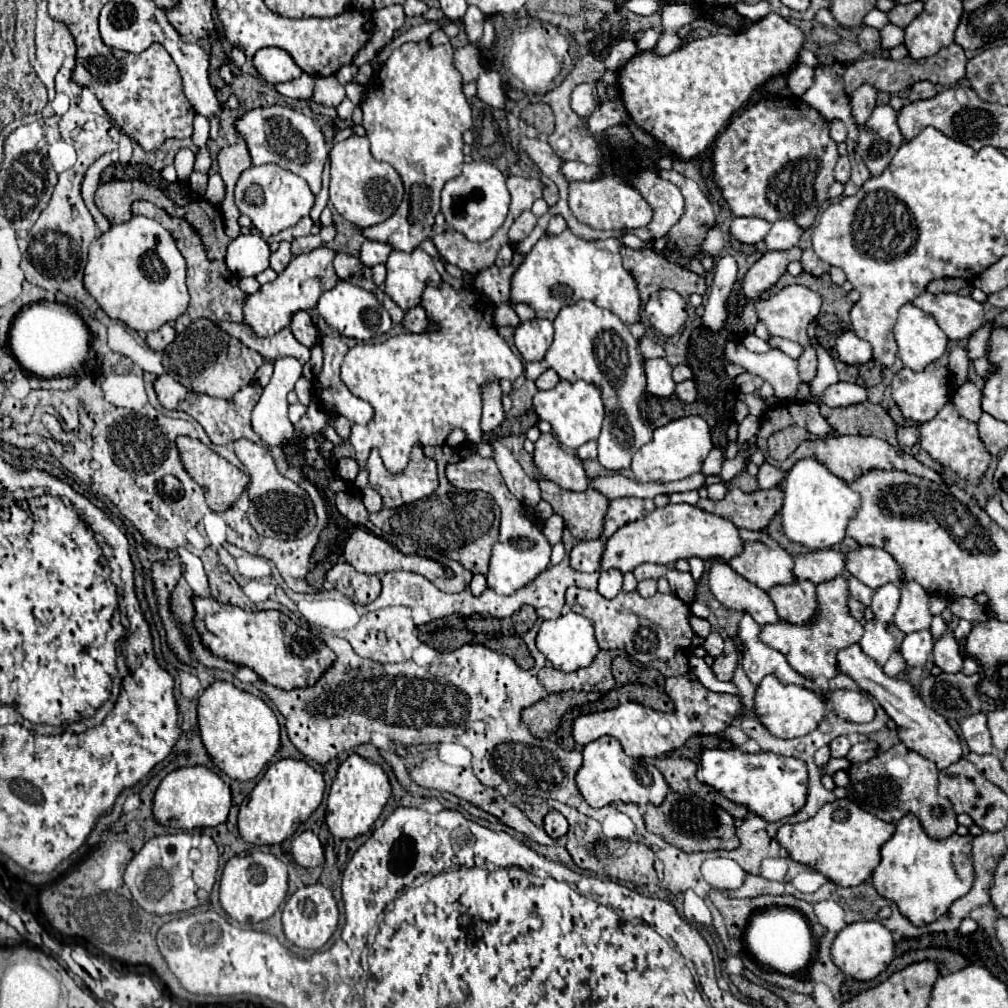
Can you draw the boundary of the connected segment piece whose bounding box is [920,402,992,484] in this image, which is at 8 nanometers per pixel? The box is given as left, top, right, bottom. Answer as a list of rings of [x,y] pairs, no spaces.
[[[948,402],[932,420],[920,424],[920,446],[936,462],[950,468],[952,472],[956,472],[960,478],[964,478],[970,484],[982,484],[986,470],[992,462],[992,454],[986,450],[978,434],[978,424],[960,416],[952,402]]]

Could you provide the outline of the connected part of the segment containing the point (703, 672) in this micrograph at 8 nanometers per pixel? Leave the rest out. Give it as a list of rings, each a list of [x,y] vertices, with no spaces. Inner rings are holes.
[[[690,652],[688,654],[688,666],[690,666],[690,670],[696,674],[696,678],[708,688],[708,690],[712,690],[712,692],[728,692],[728,694],[738,694],[738,690],[736,690],[736,686],[732,684],[732,682],[720,682],[714,674],[712,674],[712,670],[710,670],[710,666],[702,660],[702,658],[698,658],[694,652]]]

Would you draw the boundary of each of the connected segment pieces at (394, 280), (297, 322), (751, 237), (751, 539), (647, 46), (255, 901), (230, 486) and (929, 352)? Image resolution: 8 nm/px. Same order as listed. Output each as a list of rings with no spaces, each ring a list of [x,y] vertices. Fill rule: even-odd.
[[[414,248],[412,252],[392,250],[384,266],[386,266],[384,292],[402,310],[410,310],[420,304],[424,280],[430,280],[434,286],[440,284],[440,274],[434,268],[432,258],[422,248]]]
[[[294,312],[290,320],[290,330],[300,344],[306,344],[308,348],[316,344],[316,330],[308,312]]]
[[[732,218],[730,234],[744,244],[756,244],[756,242],[764,240],[770,226],[772,224],[762,218]]]
[[[740,530],[744,550],[730,560],[730,566],[756,584],[762,590],[770,590],[774,584],[790,584],[796,580],[792,574],[794,560],[786,550],[778,546],[766,532]]]
[[[646,30],[646,32],[642,34],[642,38],[636,42],[636,44],[638,44],[638,52],[652,50],[652,48],[656,46],[658,38],[660,38],[660,34],[658,34],[658,32],[654,32],[654,30]]]
[[[262,850],[242,852],[230,858],[224,866],[220,880],[220,904],[224,912],[240,924],[262,922],[280,908],[280,902],[286,898],[286,890],[288,890],[288,868],[282,860]]]
[[[178,436],[176,440],[176,448],[182,460],[182,466],[186,468],[186,472],[190,474],[190,478],[202,486],[204,494],[206,494],[206,502],[214,512],[222,512],[226,508],[230,508],[240,494],[246,490],[250,478],[248,474],[240,472],[236,466],[232,466],[228,460],[224,460],[222,456],[218,456],[216,452],[212,452],[208,446],[204,446],[200,440],[196,438],[188,438],[188,436]]]
[[[904,304],[900,308],[894,336],[900,360],[914,372],[922,372],[928,364],[940,360],[948,350],[948,336],[942,328],[938,328],[934,316],[914,304]]]

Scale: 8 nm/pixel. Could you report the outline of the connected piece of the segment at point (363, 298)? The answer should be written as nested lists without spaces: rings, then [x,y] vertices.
[[[338,282],[332,290],[322,292],[322,296],[318,298],[316,310],[330,328],[340,332],[342,336],[356,338],[356,340],[370,340],[374,336],[386,334],[392,328],[392,318],[390,318],[388,310],[376,300],[376,296],[372,292],[352,286],[348,282]]]

